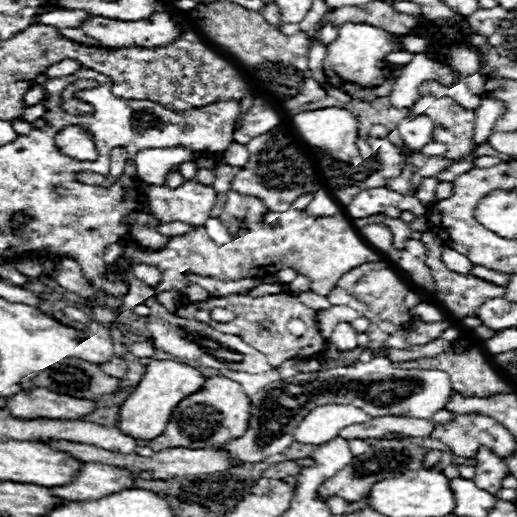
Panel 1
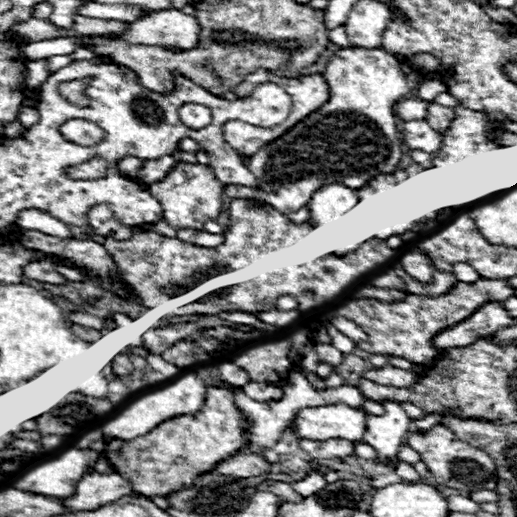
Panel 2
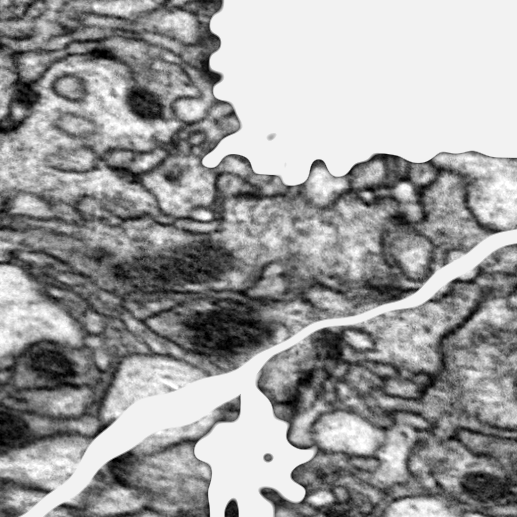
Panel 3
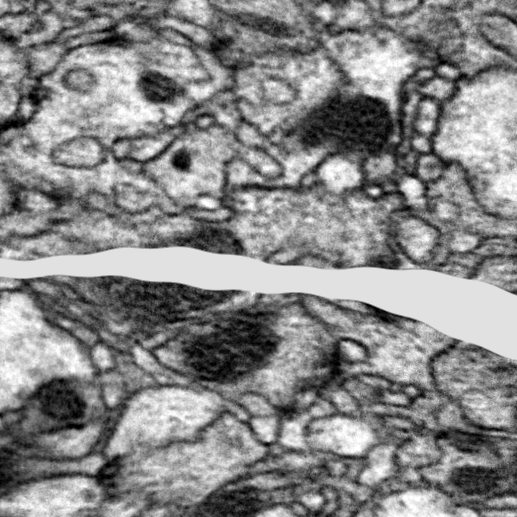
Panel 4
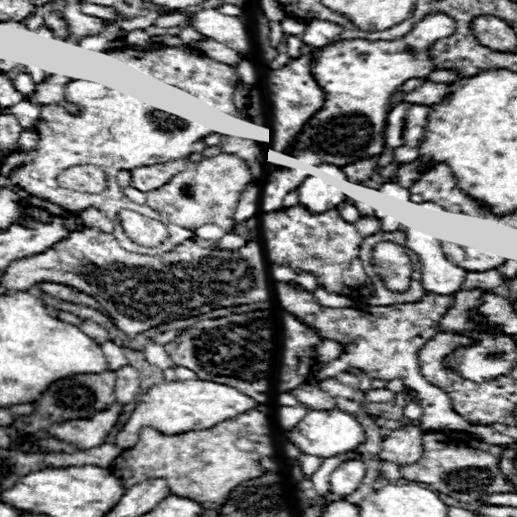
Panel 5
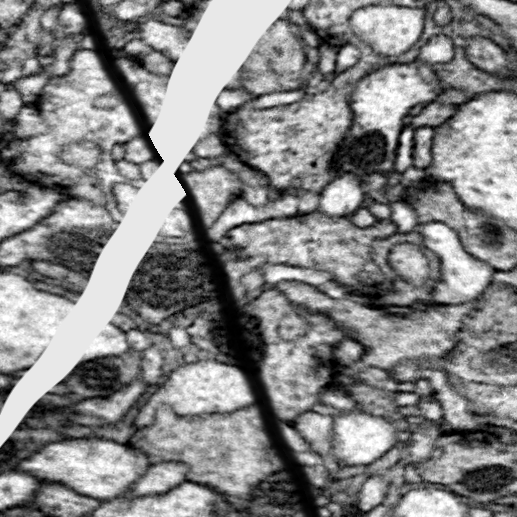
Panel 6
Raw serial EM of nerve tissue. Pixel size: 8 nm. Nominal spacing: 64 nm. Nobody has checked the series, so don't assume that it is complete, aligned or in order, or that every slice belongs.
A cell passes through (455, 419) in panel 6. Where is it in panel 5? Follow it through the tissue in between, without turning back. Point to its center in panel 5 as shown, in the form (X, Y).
(383, 341)

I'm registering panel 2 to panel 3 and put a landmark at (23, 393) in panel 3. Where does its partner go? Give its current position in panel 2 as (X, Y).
(48, 439)

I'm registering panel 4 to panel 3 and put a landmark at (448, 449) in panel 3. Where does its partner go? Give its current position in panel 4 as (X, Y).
(435, 446)

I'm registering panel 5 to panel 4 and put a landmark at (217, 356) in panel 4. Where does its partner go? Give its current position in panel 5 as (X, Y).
(234, 354)

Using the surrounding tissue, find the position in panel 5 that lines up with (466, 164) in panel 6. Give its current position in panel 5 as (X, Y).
(465, 142)

